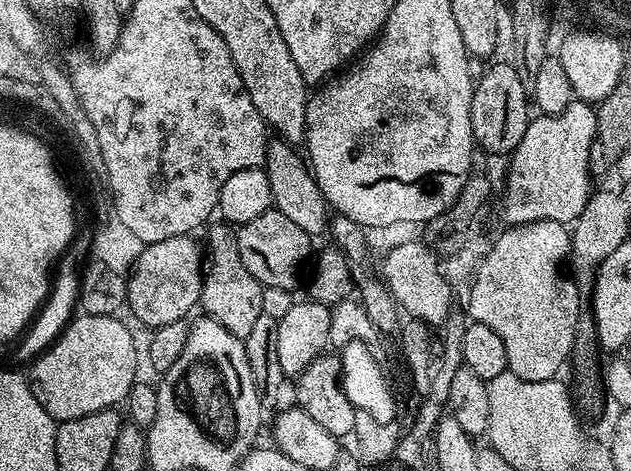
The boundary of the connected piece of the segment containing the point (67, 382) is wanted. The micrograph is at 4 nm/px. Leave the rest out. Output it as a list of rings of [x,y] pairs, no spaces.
[[[79,314],[68,323],[58,339],[33,360],[28,382],[36,401],[56,423],[75,420],[76,417],[109,410],[125,402],[138,379],[138,355],[140,359],[140,349],[138,351],[129,327],[117,316]]]

